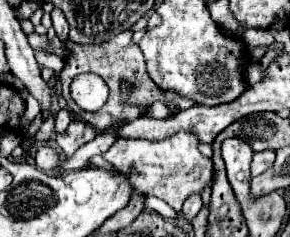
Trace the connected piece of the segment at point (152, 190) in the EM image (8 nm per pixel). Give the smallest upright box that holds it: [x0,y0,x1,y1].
[103,132,213,212]

